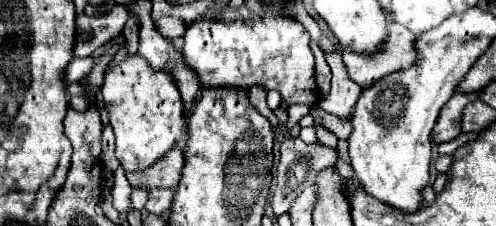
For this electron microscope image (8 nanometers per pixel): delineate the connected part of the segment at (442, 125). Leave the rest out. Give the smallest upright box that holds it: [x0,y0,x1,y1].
[433,92,479,144]

